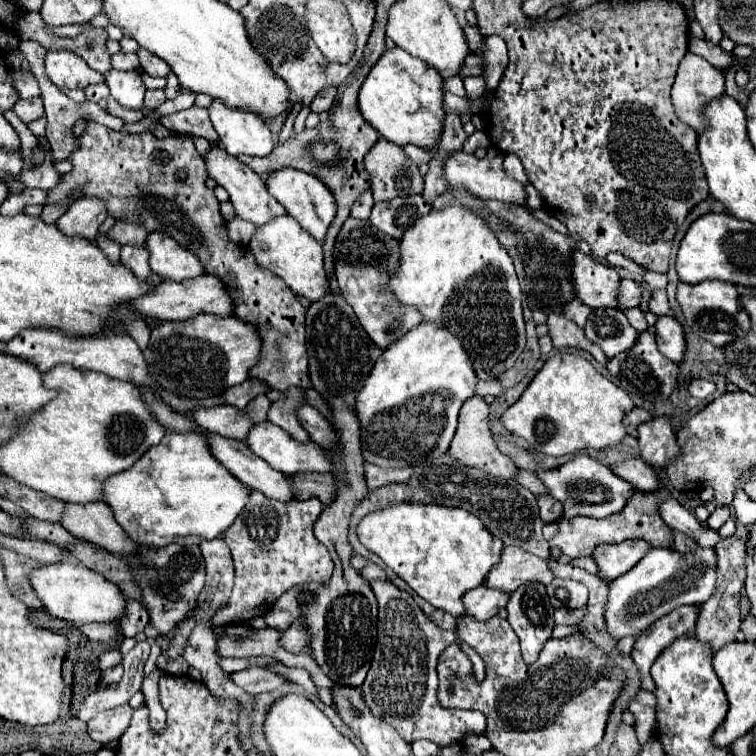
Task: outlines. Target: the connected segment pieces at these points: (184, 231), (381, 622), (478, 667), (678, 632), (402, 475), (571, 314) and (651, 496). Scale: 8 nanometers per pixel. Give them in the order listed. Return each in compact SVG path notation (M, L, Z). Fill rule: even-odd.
M90 121L86 127L86 133L80 135L80 149L78 153L72 153L70 157L74 169L62 177L58 187L48 191L48 203L60 203L64 197L70 195L74 189L82 189L82 195L90 197L100 197L108 205L108 213L114 219L132 219L140 221L150 233L160 231L170 237L174 237L180 245L186 249L192 249L196 255L200 255L202 265L206 267L206 273L218 277L224 281L228 291L232 293L234 299L234 315L244 319L246 323L252 323L260 329L262 333L262 355L260 363L250 369L250 375L256 379L266 381L272 389L276 391L286 391L290 385L300 385L304 389L310 389L310 375L308 375L308 355L306 355L306 345L304 345L304 313L306 309L298 301L298 297L292 293L292 289L286 287L286 283L274 275L270 269L264 269L256 265L254 255L250 253L248 247L236 245L228 239L226 235L226 221L220 217L220 203L214 195L212 189L206 187L208 171L204 159L198 155L194 147L192 135L166 135L166 137L156 137L150 131L130 135L122 131L108 129L100 123ZM184 169L188 173L186 181L176 179L176 171Z
M370 581L370 585L372 585L372 591L376 593L380 613L378 613L378 643L374 649L374 661L368 671L368 677L362 683L364 703L370 707L370 711L376 717L382 717L386 723L390 723L406 743L412 743L416 739L430 739L442 747L448 747L448 745L462 745L464 737L470 733L482 735L486 729L486 721L480 711L442 709L438 705L436 665L438 665L440 653L450 643L456 641L454 631L446 631L446 629L440 629L438 625L434 625L432 619L426 617L424 611L416 605L412 595L398 589L396 585L388 583L388 581Z
M467 643L460 644L462 651L468 653L468 657L473 664L473 674L476 681L484 681L486 676L486 668L482 657L475 652Z
M682 605L674 611L670 611L668 615L660 617L658 621L654 621L648 627L648 631L644 631L640 635L640 639L636 641L636 645L632 649L632 657L642 671L642 689L656 693L656 685L650 677L650 667L652 667L654 659L674 639L678 639L678 637L682 637L682 635L686 635L688 631L694 629L698 613L700 613L698 605Z
M366 463L366 485L372 491L390 483L408 483L412 473L414 473L412 467L410 469L382 469L382 467Z
M578 299L572 301L572 303L568 305L568 309L564 309L564 315L566 315L570 321L574 321L576 325L580 325L580 327L586 325L586 319L588 319L590 313L592 313L592 309L590 309L588 305L580 303Z
M660 487L656 493L636 493L632 501L614 515L608 515L604 519L588 519L588 517L572 517L572 519L560 519L558 521L558 531L550 539L550 547L560 547L564 555L568 557L590 557L592 551L598 545L604 543L622 543L626 539L642 537L650 541L654 547L672 547L672 529L660 521L660 515L656 513L656 501L662 501L662 497L670 497L670 493Z

